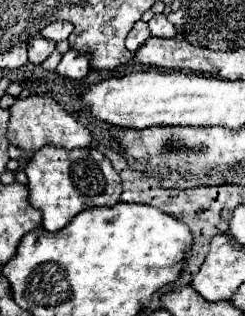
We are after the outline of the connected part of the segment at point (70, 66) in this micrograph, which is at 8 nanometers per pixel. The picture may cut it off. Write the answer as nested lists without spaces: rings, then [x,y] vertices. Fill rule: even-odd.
[[[68,51],[62,55],[62,61],[58,63],[56,67],[56,73],[62,75],[62,77],[68,77],[68,79],[82,79],[90,73],[90,67],[88,67],[90,59],[88,59],[88,53],[84,51]]]

